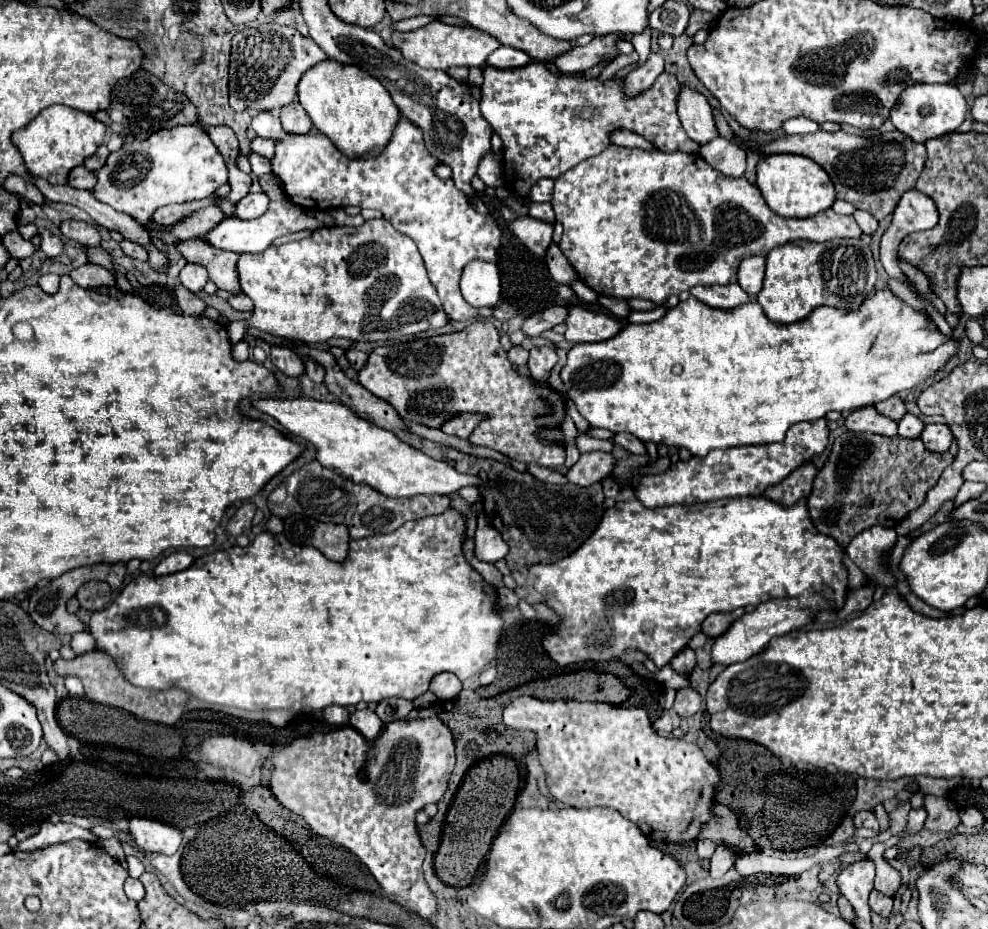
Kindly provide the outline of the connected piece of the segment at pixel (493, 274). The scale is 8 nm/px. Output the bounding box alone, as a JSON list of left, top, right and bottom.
[461,261,501,307]

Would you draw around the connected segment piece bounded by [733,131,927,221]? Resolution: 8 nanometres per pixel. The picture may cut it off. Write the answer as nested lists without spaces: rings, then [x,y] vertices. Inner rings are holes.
[[[845,131],[837,133],[809,133],[809,135],[787,135],[773,141],[767,141],[765,145],[751,147],[743,137],[733,135],[733,141],[741,145],[747,151],[757,151],[761,155],[775,155],[775,153],[795,153],[813,159],[819,163],[831,177],[837,189],[837,199],[853,203],[857,209],[865,209],[873,213],[879,221],[895,211],[895,205],[899,203],[899,197],[915,187],[915,181],[925,165],[925,145],[913,143],[907,135],[893,131],[883,133],[881,139],[869,139],[859,135],[849,135]]]

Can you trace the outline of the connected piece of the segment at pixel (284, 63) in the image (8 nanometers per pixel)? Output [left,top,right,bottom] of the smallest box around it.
[229,23,327,111]

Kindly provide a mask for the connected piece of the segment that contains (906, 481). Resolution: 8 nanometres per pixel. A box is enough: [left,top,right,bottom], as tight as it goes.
[807,431,953,547]

